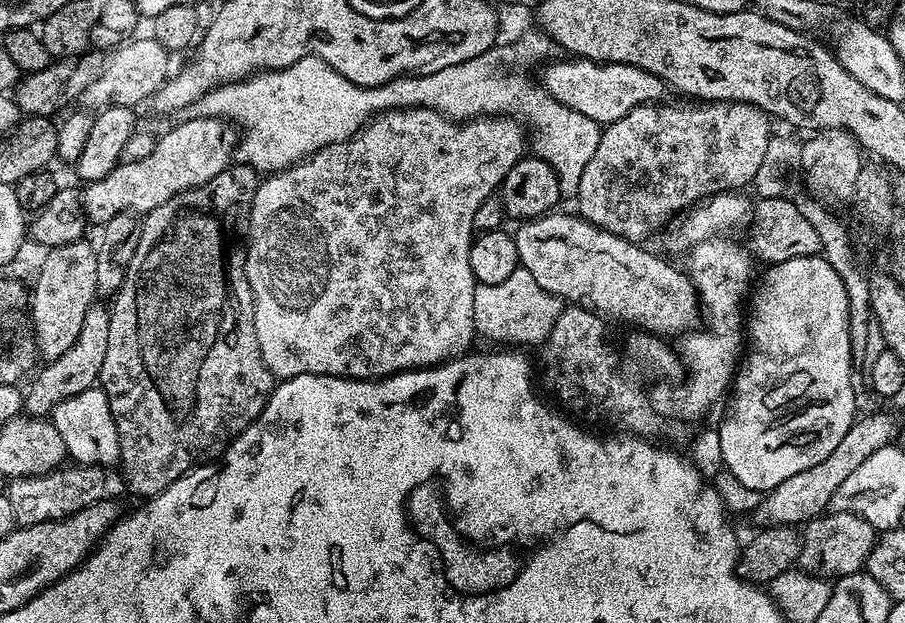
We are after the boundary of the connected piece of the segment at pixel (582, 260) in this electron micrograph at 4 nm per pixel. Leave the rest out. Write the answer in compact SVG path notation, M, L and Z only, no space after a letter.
M553 210L547 216L540 216L536 220L526 220L519 225L520 228L514 232L514 237L517 244L518 258L520 259L519 267L530 271L531 277L542 286L543 290L548 291L551 295L559 297L560 300L567 302L569 305L578 308L587 308L601 317L609 318L613 316L616 320L626 320L630 324L638 324L640 329L655 334L660 338L668 338L664 336L679 337L681 334L687 334L697 327L698 321L702 316L702 309L700 306L700 295L697 294L696 288L692 285L692 280L679 267L676 268L668 260L663 260L660 256L655 256L652 252L647 252L644 246L641 246L635 240L627 240L626 238L618 238L614 234L604 232L598 226L594 226L589 220L584 219L579 214L571 216L568 212L560 212L561 210Z

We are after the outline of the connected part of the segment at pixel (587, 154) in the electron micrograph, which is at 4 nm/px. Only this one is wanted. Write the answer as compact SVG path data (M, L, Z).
M533 30L518 37L513 44L503 44L478 58L458 62L458 66L446 66L446 70L438 70L425 76L399 76L377 88L358 86L342 78L342 74L322 62L322 58L307 56L294 62L294 66L260 70L235 84L222 84L213 92L207 92L201 100L197 100L190 112L193 117L215 116L231 122L237 129L245 128L248 133L239 137L234 156L241 165L252 167L259 174L284 172L287 168L293 168L318 150L349 140L369 120L379 116L381 112L391 112L394 108L433 108L435 112L441 112L448 119L457 122L475 120L478 116L510 116L530 129L531 151L556 171L561 193L568 198L575 197L578 182L582 182L582 170L586 170L586 162L590 162L594 150L598 150L601 125L586 118L586 114L578 114L578 110L570 110L570 106L554 99L545 90L543 83L536 81L535 84L526 73L520 72L523 68L534 67L535 64L543 65L553 55L551 52L554 52L554 45L546 33Z

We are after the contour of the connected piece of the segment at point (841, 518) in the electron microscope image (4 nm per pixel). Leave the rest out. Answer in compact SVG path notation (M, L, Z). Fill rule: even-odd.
M829 511L803 525L800 537L799 567L812 576L839 578L861 571L868 563L868 555L876 545L878 532L858 514Z

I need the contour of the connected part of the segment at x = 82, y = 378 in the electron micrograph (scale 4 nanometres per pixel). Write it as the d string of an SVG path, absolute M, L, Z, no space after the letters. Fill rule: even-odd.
M100 302L93 303L82 320L82 327L78 332L78 338L75 339L74 346L70 346L70 350L66 350L66 354L47 361L43 365L45 368L41 367L31 377L32 385L23 393L23 411L29 417L47 417L56 409L58 402L62 402L74 394L80 394L82 390L93 387L99 381L110 334L109 314L110 310L105 305L103 307Z

